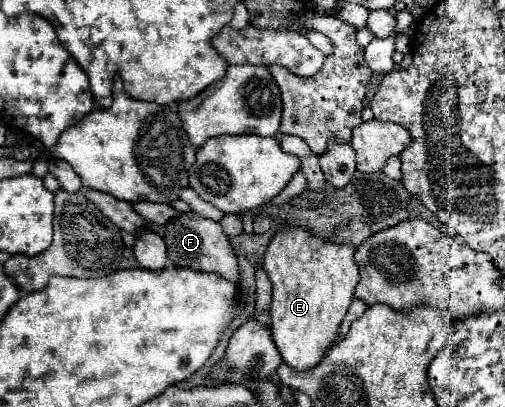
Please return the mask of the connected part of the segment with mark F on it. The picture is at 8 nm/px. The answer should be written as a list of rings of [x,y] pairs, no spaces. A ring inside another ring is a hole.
[[[188,211],[188,213],[180,215],[176,221],[170,221],[166,225],[164,241],[166,241],[170,263],[174,267],[186,267],[186,269],[200,271],[200,273],[216,273],[228,281],[240,281],[238,259],[234,255],[234,249],[232,249],[228,237],[222,231],[220,223],[210,221],[210,219],[202,219],[194,211]],[[208,263],[210,263],[210,269],[198,267],[198,265],[208,265]]]

